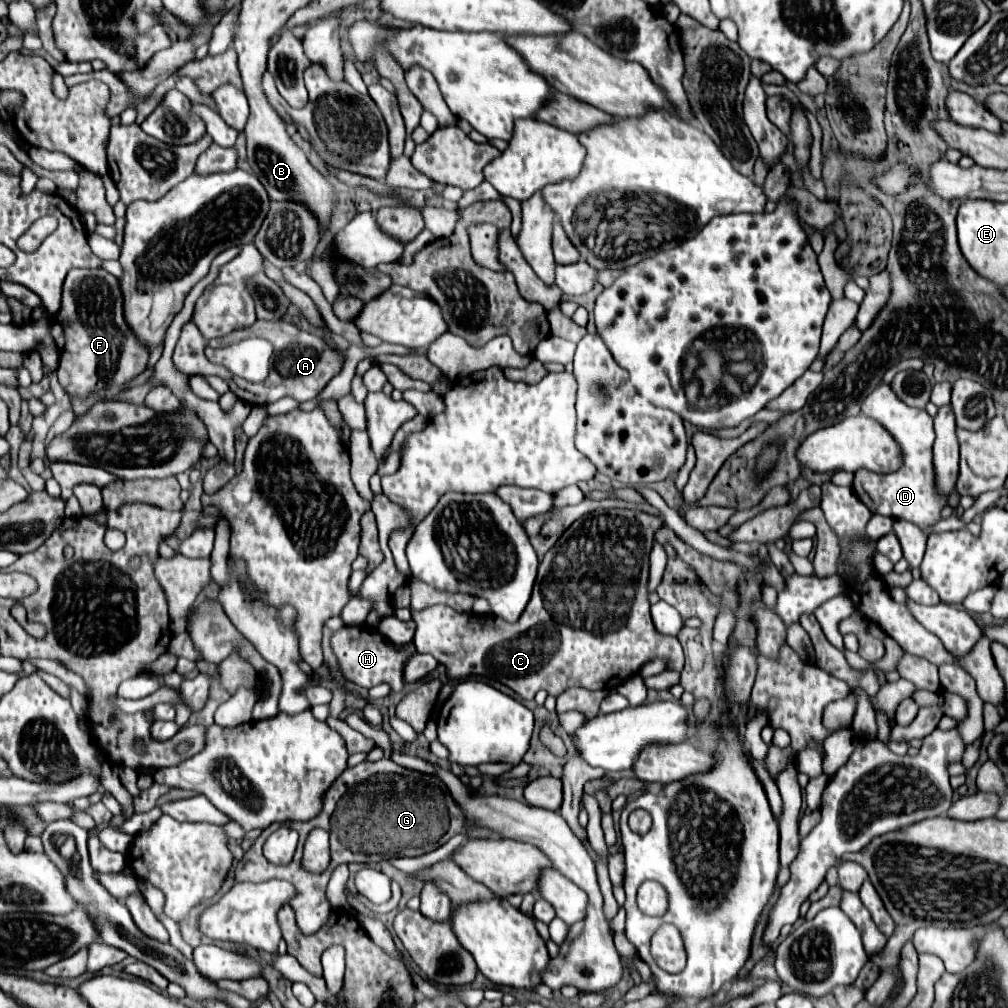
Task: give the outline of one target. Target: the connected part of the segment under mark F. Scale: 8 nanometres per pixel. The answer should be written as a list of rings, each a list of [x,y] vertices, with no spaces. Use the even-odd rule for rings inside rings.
[[[74,268],[68,272],[62,286],[62,304],[52,316],[50,334],[60,350],[58,380],[62,388],[70,392],[76,414],[122,392],[124,384],[142,374],[148,362],[148,350],[134,338],[124,322],[118,280],[102,268]]]

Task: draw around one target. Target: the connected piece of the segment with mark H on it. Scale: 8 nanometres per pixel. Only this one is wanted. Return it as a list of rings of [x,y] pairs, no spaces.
[[[362,624],[362,626],[346,626],[344,630],[338,630],[332,634],[332,650],[340,662],[344,678],[348,678],[354,684],[360,684],[362,688],[372,688],[380,682],[388,682],[392,690],[400,690],[404,684],[402,668],[404,660],[408,660],[416,648],[414,644],[406,644],[402,650],[396,650],[394,644],[386,642],[386,638],[376,632],[376,628]]]

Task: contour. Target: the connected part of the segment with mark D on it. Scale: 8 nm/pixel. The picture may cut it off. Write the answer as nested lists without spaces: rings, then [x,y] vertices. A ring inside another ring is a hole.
[[[880,384],[872,390],[862,404],[862,414],[878,420],[888,428],[888,432],[896,438],[902,448],[904,464],[892,474],[878,474],[870,470],[854,472],[854,492],[868,506],[872,514],[890,516],[894,520],[908,520],[918,528],[934,526],[940,520],[940,512],[948,506],[948,498],[936,490],[936,474],[932,462],[932,444],[934,444],[934,428],[932,416],[926,410],[906,406],[890,388],[890,384]]]

